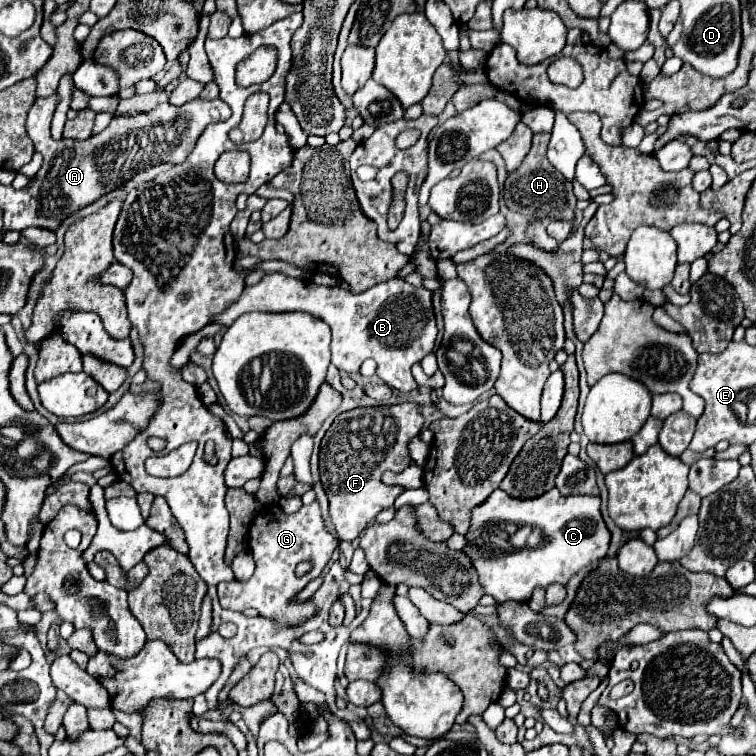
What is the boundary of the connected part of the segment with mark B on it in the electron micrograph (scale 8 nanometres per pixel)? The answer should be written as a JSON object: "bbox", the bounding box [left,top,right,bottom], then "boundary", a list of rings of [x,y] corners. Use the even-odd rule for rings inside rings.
{"bbox":[215,274,437,392],"boundary":[[[267,274],[255,286],[245,286],[241,298],[227,308],[215,322],[231,326],[245,312],[295,312],[305,310],[325,320],[333,330],[331,364],[341,372],[355,374],[361,364],[371,358],[377,362],[377,376],[397,388],[399,392],[411,392],[417,388],[411,376],[411,366],[429,354],[437,338],[437,322],[433,312],[433,292],[427,288],[415,288],[405,278],[391,278],[361,294],[351,294],[343,288],[317,286],[311,280],[297,280],[285,274]]]}

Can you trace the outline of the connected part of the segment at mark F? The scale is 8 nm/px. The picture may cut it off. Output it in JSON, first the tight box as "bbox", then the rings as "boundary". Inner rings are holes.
{"bbox":[319,402,423,542],"boundary":[[[411,402],[379,408],[355,408],[335,418],[321,440],[319,472],[329,498],[329,518],[339,534],[339,540],[353,542],[381,510],[393,506],[395,498],[403,490],[385,486],[381,482],[381,474],[385,470],[403,472],[411,464],[407,444],[421,432],[421,426],[423,416],[419,406]]]}

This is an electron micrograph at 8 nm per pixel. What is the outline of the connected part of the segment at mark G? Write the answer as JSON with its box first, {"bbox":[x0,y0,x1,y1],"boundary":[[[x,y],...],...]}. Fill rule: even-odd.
{"bbox":[217,502,339,624],"boundary":[[[313,502],[311,506],[303,506],[297,514],[287,516],[281,512],[278,505],[264,506],[261,514],[251,522],[249,528],[249,550],[255,558],[255,574],[247,582],[221,582],[217,584],[219,604],[227,610],[245,610],[257,608],[261,616],[279,620],[281,624],[299,624],[305,618],[315,614],[315,606],[299,602],[289,604],[289,600],[307,586],[313,578],[321,574],[325,564],[329,562],[333,550],[339,546],[339,540],[325,530],[319,504]],[[299,562],[311,562],[311,570],[305,576],[297,576],[295,568]]]}

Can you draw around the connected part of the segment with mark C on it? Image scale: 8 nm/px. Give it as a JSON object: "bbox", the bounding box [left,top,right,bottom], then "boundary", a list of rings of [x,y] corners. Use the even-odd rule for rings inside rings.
{"bbox":[461,488,611,602],"boundary":[[[497,488],[485,502],[475,506],[471,510],[471,528],[465,534],[467,544],[461,552],[465,552],[477,574],[479,574],[479,584],[485,590],[485,594],[491,594],[497,602],[507,602],[507,600],[517,600],[517,602],[527,602],[533,594],[535,588],[547,588],[549,584],[567,584],[579,570],[587,568],[593,562],[599,562],[605,558],[611,534],[601,518],[599,512],[599,496],[561,496],[557,488],[551,488],[549,492],[537,496],[537,498],[511,498],[505,496],[501,488]],[[509,526],[533,526],[541,528],[543,542],[537,548],[523,548],[523,550],[509,550]]]}

